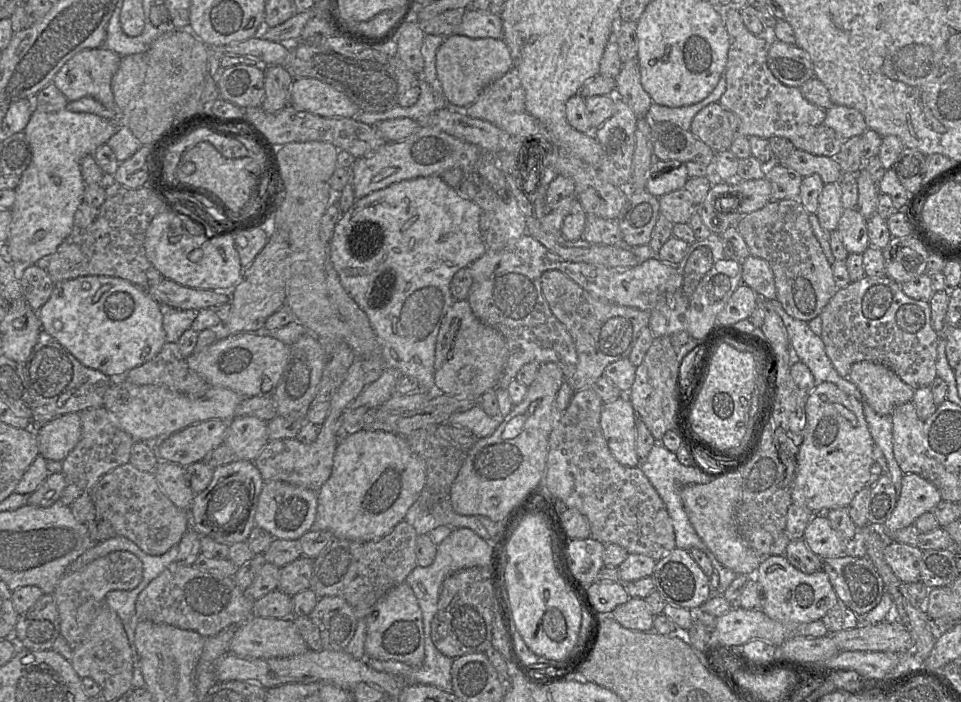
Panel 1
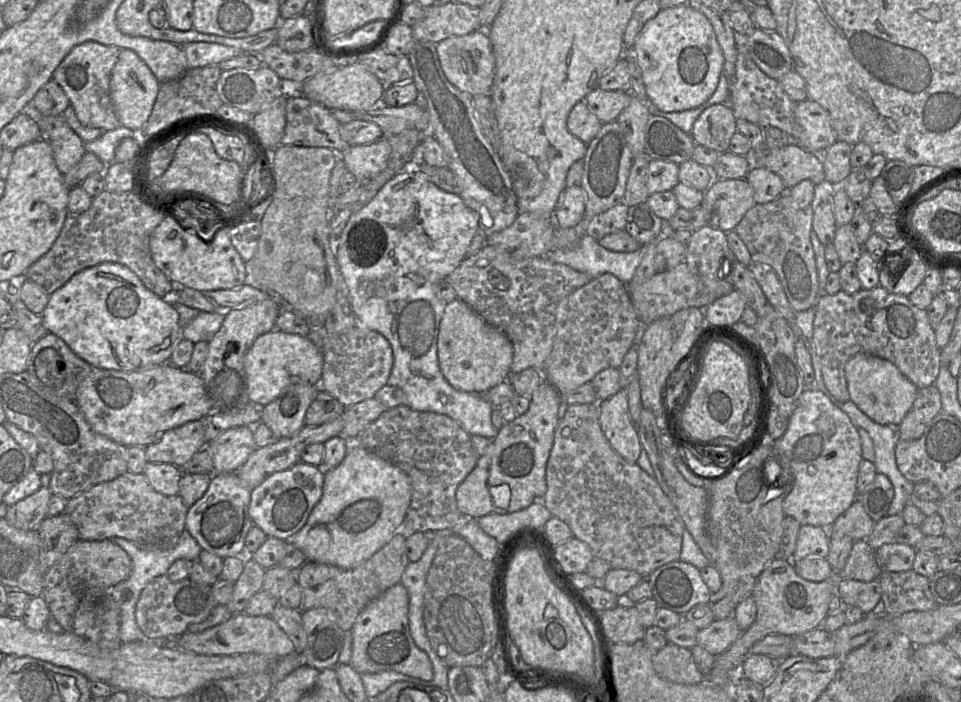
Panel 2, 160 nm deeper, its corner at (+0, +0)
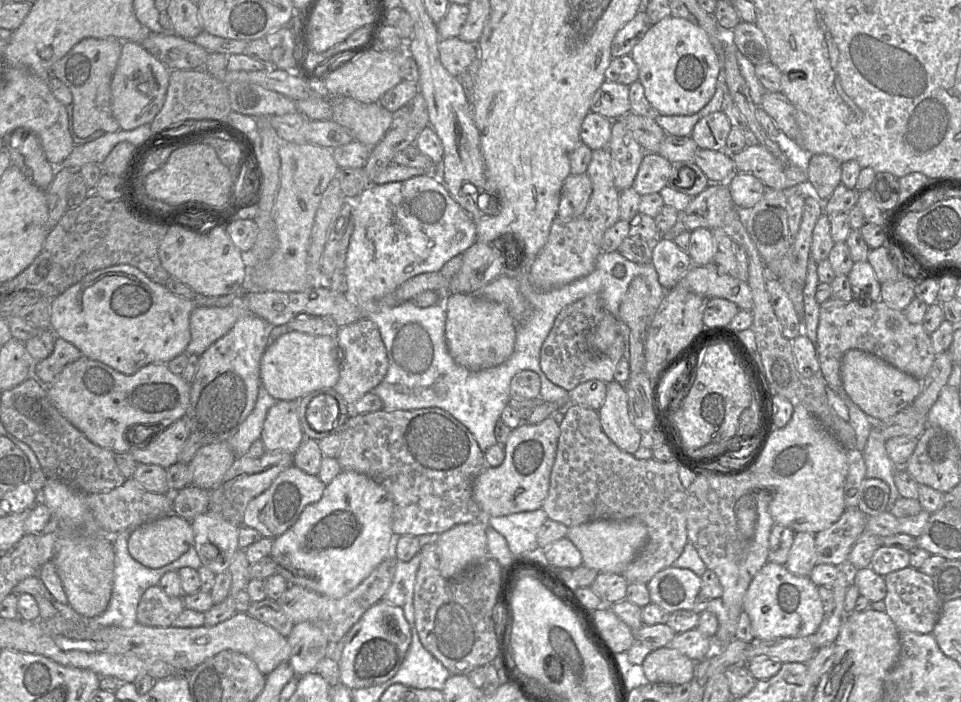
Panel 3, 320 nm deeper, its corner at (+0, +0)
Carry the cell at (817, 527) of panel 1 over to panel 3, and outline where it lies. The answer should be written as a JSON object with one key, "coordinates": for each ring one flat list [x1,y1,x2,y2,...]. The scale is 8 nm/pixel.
{"coordinates":[[811,532,795,533,785,567,798,576,807,576,816,565,815,534]]}

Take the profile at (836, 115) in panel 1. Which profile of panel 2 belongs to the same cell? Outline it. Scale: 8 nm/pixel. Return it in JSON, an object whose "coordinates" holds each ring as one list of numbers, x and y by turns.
{"coordinates":[[796,102,794,115,801,127,798,146,811,152,823,153,837,141,828,112,817,102]]}

